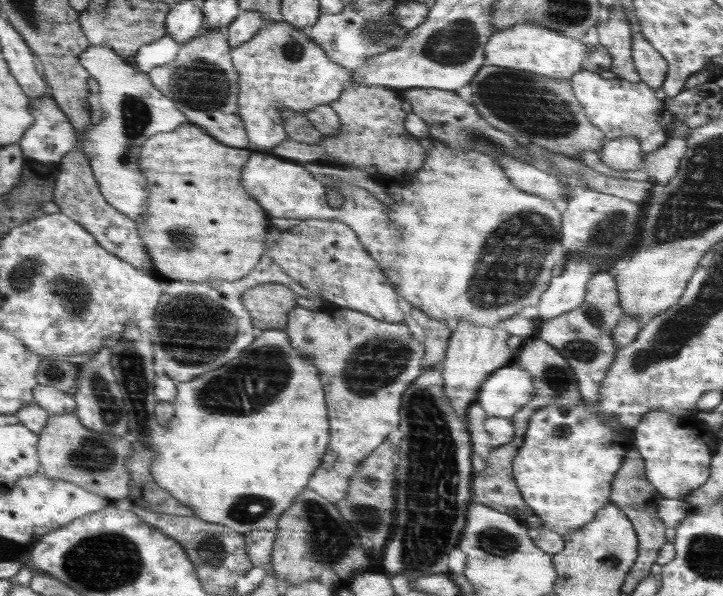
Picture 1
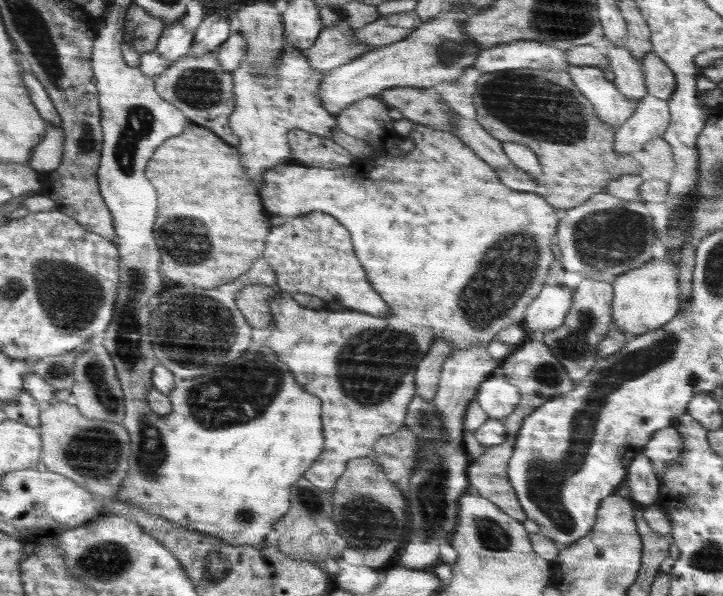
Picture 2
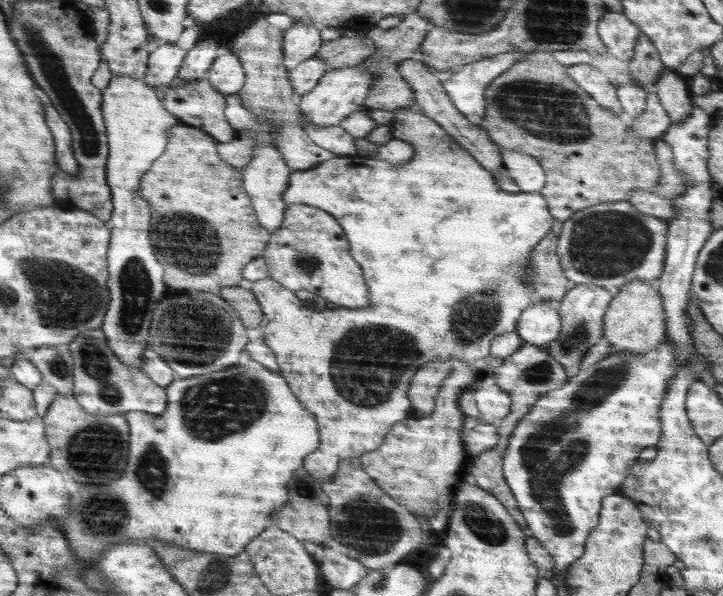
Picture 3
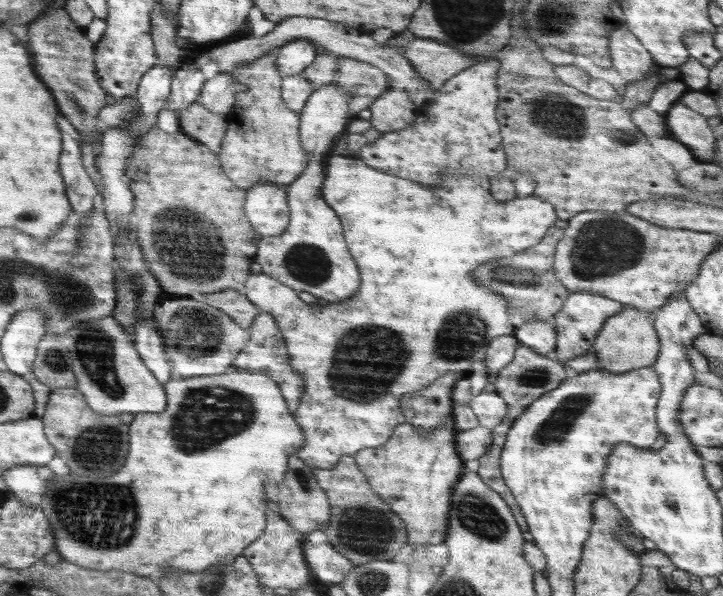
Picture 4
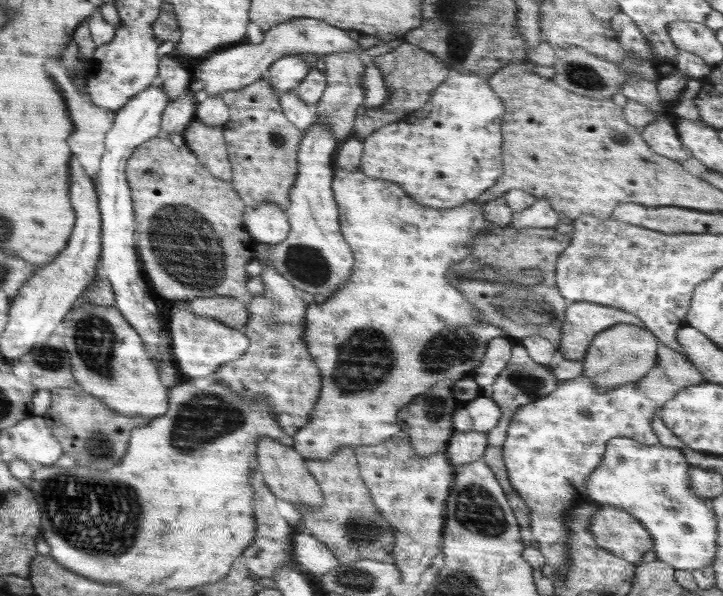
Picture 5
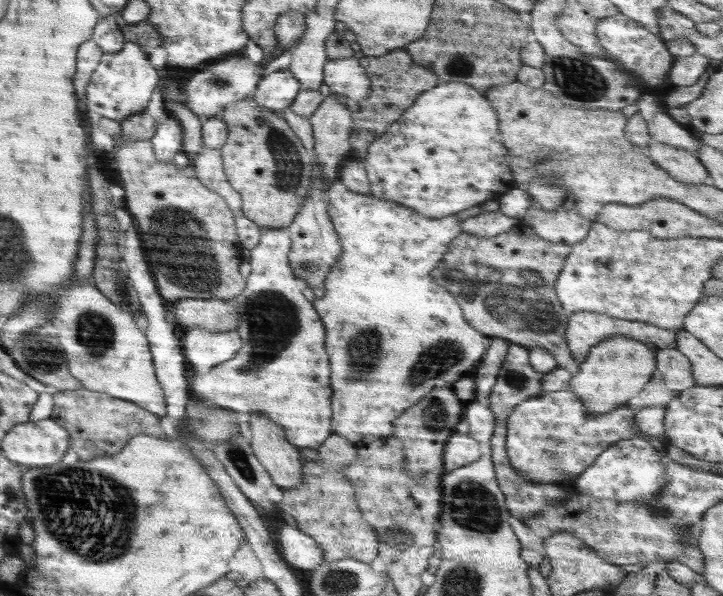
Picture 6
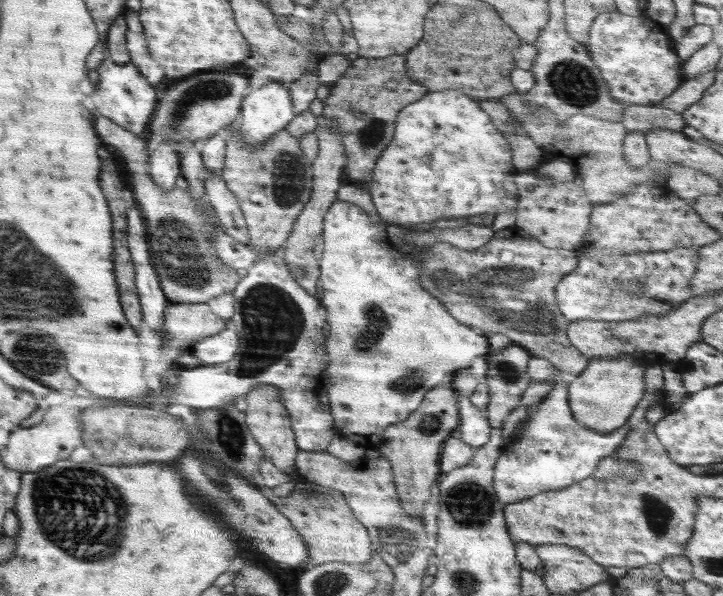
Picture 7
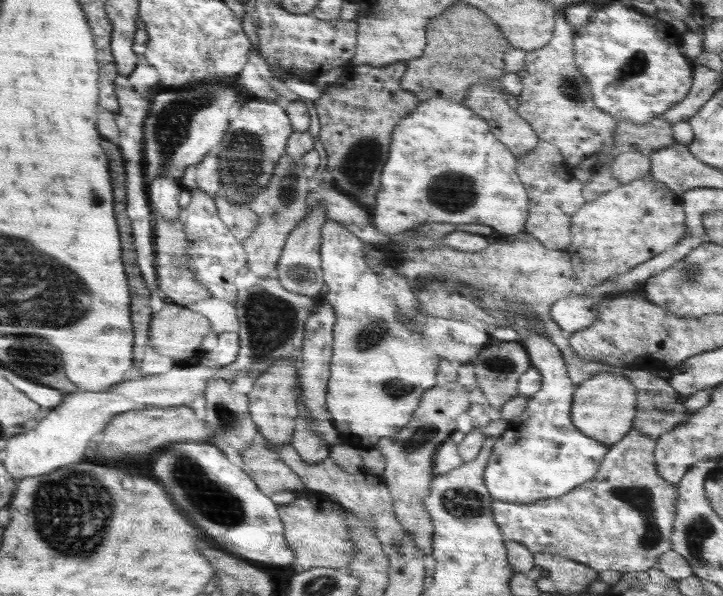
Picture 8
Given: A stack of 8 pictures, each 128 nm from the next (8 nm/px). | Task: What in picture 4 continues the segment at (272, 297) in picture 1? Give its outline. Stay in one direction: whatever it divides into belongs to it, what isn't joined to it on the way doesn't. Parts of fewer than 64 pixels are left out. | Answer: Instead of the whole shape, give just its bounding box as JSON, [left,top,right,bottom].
[198,289,259,329]

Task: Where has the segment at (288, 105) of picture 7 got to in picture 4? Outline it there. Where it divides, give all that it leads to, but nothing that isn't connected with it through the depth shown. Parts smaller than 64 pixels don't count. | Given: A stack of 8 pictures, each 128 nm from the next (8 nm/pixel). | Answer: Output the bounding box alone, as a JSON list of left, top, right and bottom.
[275,40,316,77]

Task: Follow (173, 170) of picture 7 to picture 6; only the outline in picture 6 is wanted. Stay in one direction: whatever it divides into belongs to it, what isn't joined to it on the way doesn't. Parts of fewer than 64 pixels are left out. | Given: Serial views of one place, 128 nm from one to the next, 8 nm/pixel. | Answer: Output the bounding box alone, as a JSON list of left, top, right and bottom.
[151,114,183,164]

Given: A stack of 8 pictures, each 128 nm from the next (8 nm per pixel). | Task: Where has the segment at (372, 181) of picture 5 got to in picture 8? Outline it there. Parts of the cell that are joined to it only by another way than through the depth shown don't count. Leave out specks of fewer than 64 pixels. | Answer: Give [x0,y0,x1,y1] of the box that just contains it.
[320,220,491,450]

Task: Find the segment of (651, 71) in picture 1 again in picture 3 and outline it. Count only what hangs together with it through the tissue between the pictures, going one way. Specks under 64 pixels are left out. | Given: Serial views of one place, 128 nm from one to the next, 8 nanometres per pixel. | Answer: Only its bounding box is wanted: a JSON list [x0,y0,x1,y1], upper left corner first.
[652,68,692,124]

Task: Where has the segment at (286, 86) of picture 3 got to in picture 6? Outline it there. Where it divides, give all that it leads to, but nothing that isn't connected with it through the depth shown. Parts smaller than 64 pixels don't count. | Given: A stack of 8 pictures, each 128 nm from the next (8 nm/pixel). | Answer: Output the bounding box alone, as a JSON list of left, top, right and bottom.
[220,97,313,230]

